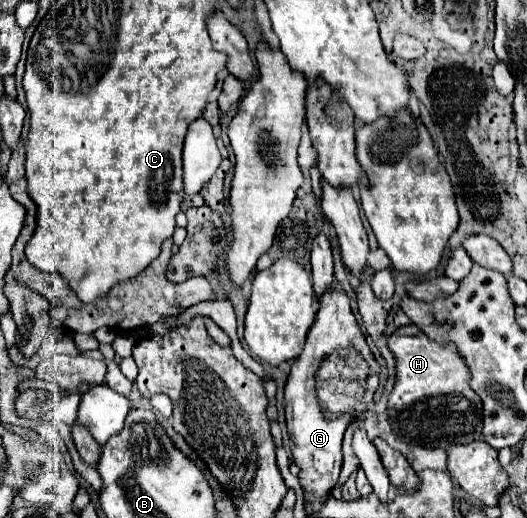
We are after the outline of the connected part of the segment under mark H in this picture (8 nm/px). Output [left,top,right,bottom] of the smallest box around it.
[388,324,484,450]

